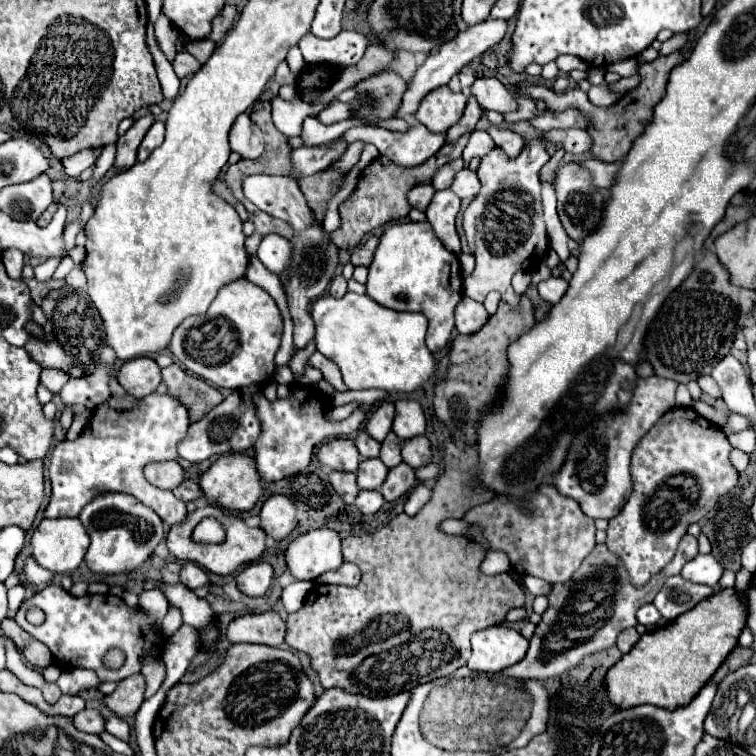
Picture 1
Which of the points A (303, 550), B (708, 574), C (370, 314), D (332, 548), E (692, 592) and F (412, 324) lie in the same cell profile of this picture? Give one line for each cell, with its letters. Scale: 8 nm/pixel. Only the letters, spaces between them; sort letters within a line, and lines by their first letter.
A D
B
C F
E

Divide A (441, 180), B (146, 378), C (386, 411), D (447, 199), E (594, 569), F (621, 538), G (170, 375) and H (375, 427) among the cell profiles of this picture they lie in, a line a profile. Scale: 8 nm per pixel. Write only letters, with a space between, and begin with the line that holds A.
A
B
C H
D
E
F
G

